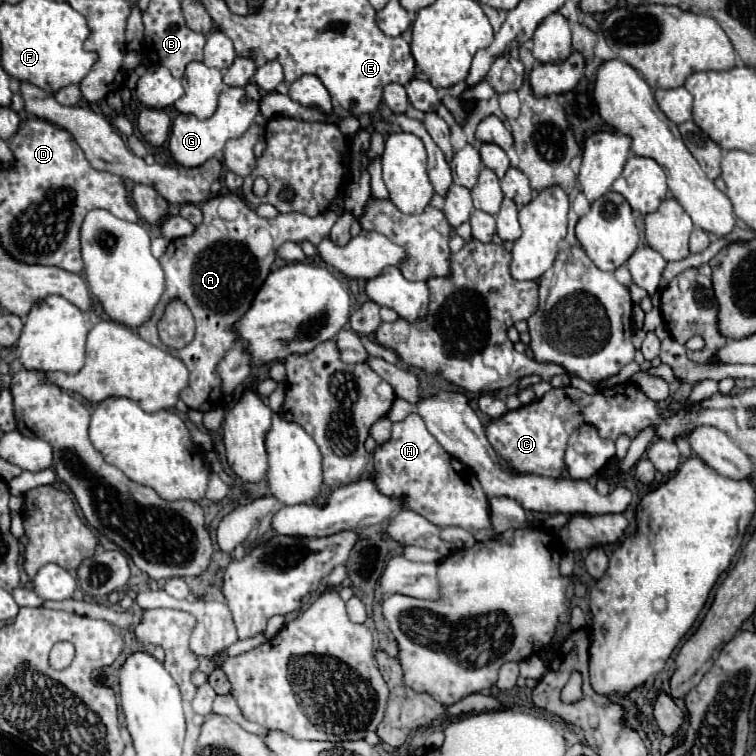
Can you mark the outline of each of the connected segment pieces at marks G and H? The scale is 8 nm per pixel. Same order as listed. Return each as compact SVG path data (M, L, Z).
M225 87L221 91L219 107L213 113L213 117L203 119L203 121L193 115L175 117L175 121L171 125L171 135L169 135L169 151L171 151L173 159L187 169L203 165L207 159L215 157L219 149L223 149L227 139L241 137L249 129L249 125L253 123L257 113L259 113L259 103L249 99L243 87Z
M417 413L395 423L391 439L377 445L373 453L373 473L377 473L377 489L381 489L381 493L387 497L401 497L401 493L405 493L405 509L421 513L421 517L433 521L437 527L455 525L467 531L489 527L489 501L477 477L441 447Z

